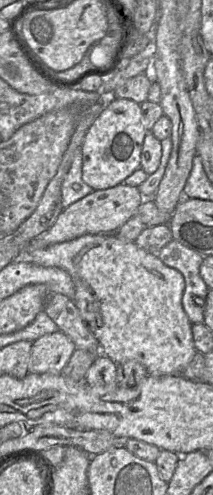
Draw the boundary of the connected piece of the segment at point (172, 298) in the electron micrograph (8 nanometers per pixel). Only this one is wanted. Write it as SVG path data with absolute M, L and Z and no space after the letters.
M86 234L69 241L52 244L42 249L31 248L29 242L23 250L23 256L20 259L44 267L59 267L69 273L75 288L73 301L78 308L82 319L99 342L101 354L109 357L116 364L135 360L141 363L146 368L148 374L152 376L181 375L182 371L187 367L196 354L197 350L194 346L191 329L192 323L182 306L182 297L185 289L185 280L183 275L177 269L164 264L158 255L152 254L138 247L135 242L120 240L115 234Z

